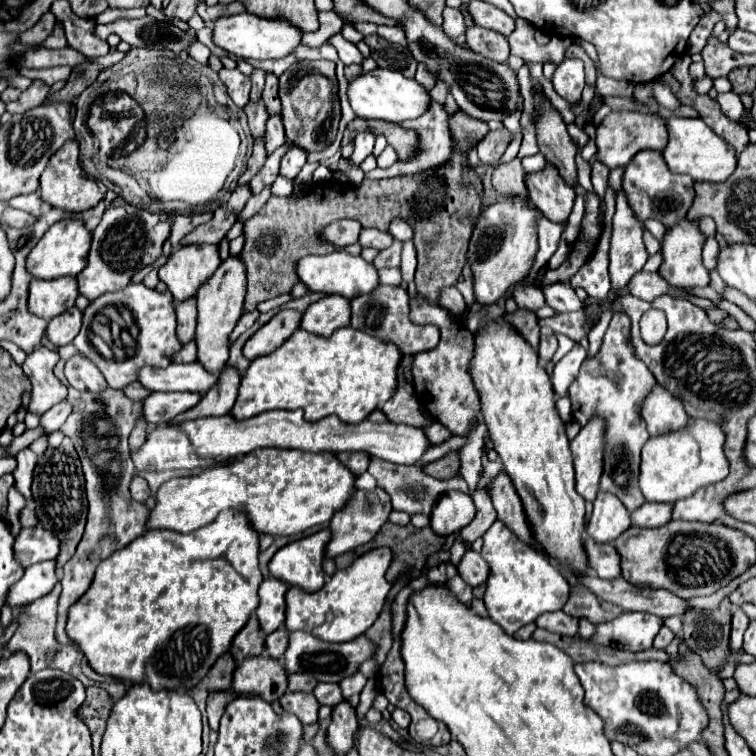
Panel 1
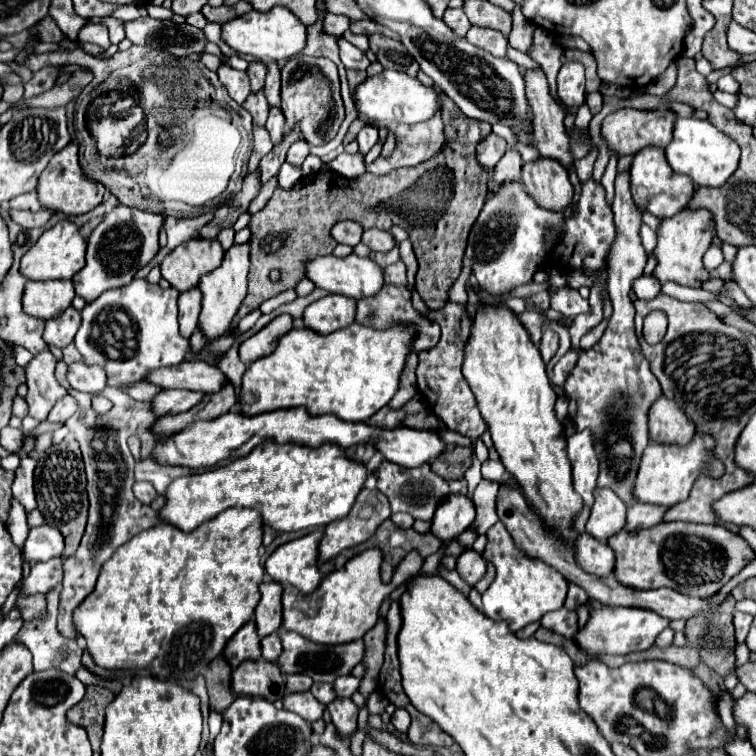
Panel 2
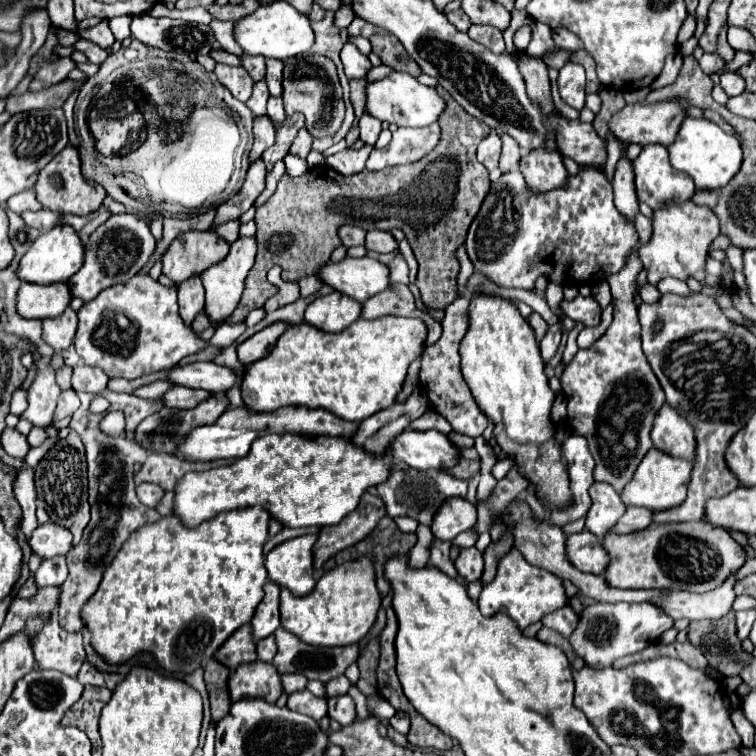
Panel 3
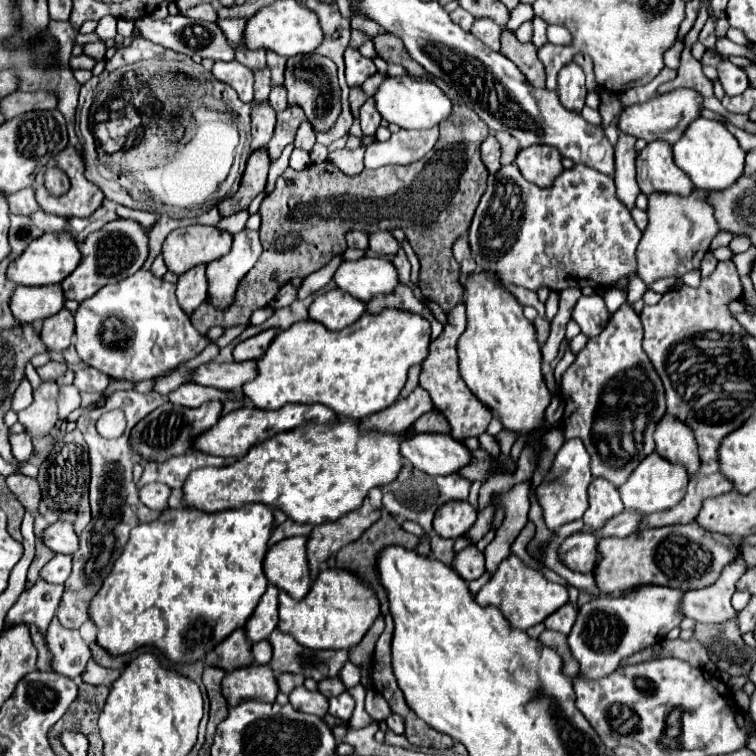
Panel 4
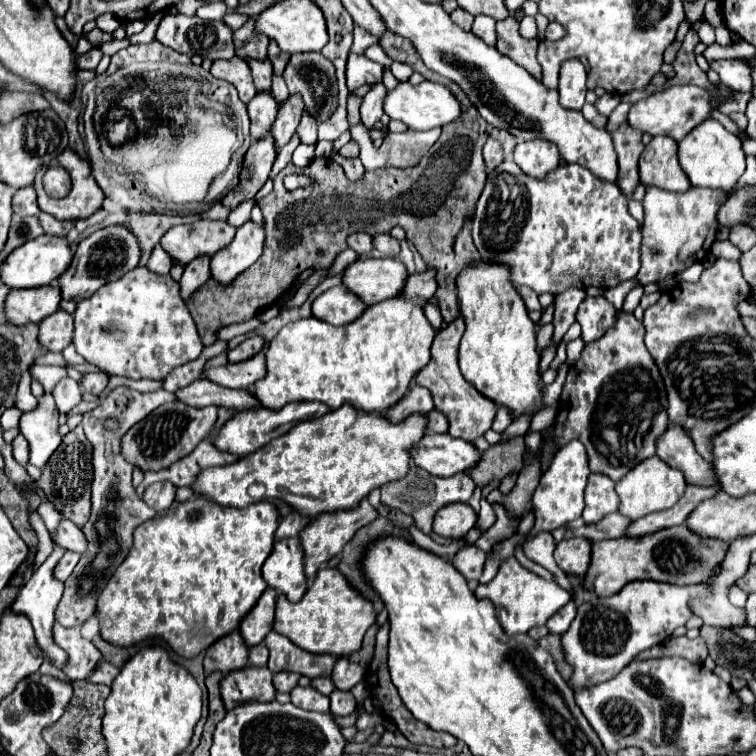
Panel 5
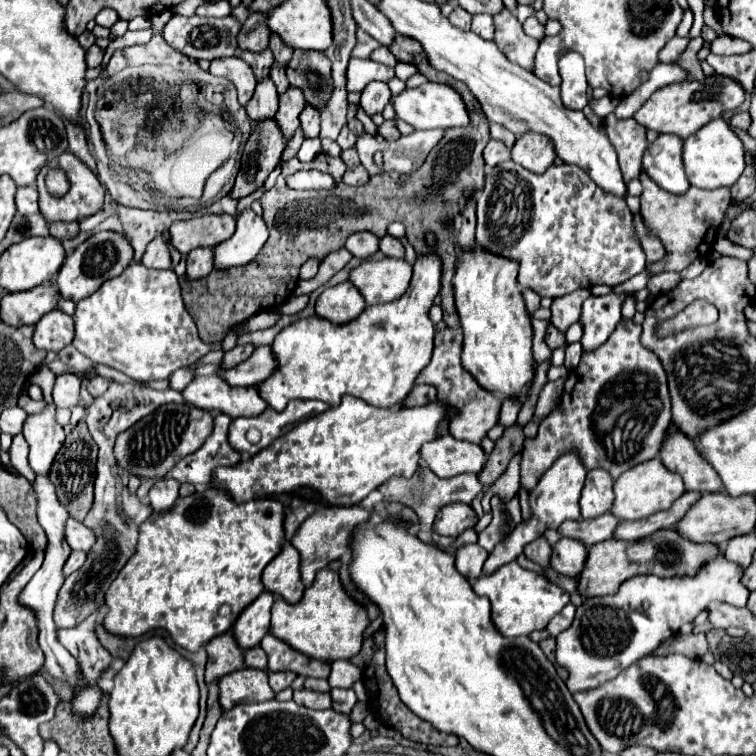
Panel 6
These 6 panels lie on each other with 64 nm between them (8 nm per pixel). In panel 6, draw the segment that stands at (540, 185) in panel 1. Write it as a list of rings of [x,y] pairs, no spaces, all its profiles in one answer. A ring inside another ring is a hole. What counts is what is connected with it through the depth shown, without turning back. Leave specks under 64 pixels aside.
[[[528,132],[528,136],[518,138],[518,142],[512,146],[512,160],[534,174],[542,174],[554,164],[556,150],[552,140],[546,136]]]

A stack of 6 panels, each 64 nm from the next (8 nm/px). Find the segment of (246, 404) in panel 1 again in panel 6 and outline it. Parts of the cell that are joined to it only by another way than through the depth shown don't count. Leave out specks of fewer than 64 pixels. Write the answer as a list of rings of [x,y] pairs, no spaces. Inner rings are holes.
[[[436,252],[422,254],[414,264],[414,274],[408,290],[392,302],[366,306],[364,312],[348,324],[332,324],[324,318],[310,316],[286,326],[272,342],[272,354],[276,358],[276,370],[272,376],[258,384],[260,396],[270,408],[284,410],[290,400],[322,400],[328,406],[338,406],[342,396],[354,396],[376,408],[394,408],[404,402],[414,386],[416,376],[428,366],[434,342],[434,324],[428,318],[432,300],[440,290],[440,258]]]

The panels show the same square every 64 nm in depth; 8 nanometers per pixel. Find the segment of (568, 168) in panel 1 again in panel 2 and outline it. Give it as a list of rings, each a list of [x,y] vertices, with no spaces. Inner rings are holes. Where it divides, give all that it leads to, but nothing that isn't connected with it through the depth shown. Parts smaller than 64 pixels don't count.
[[[524,70],[524,80],[526,96],[534,110],[534,144],[542,158],[552,158],[568,170],[574,164],[574,158],[564,128],[564,110],[550,96],[542,70]]]

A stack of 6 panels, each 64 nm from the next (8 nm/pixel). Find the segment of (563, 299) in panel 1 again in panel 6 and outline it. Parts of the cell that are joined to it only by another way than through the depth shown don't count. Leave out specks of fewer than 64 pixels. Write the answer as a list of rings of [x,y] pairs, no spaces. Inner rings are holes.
[[[606,294],[606,296],[590,296],[580,314],[580,324],[584,328],[582,334],[582,346],[584,350],[598,348],[610,332],[616,328],[616,324],[622,320],[620,306],[624,302],[626,294]]]

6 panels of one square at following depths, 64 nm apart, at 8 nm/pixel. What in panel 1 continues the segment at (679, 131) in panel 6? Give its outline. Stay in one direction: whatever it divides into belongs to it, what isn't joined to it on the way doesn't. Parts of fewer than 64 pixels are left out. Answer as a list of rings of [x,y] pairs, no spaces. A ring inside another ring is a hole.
[[[610,112],[600,126],[596,128],[596,160],[614,168],[624,168],[632,160],[632,156],[640,150],[664,150],[668,142],[668,132],[664,130],[664,120],[658,114],[644,114],[644,112]]]

